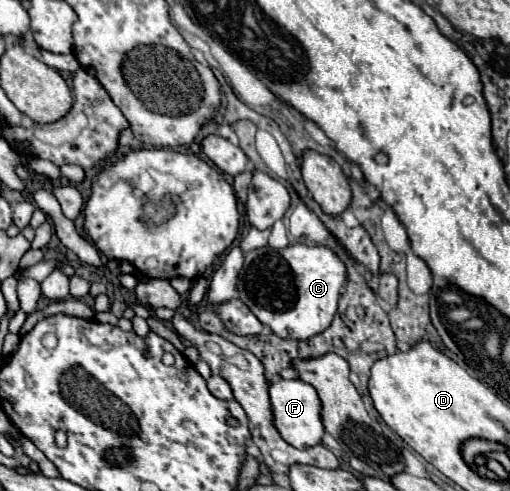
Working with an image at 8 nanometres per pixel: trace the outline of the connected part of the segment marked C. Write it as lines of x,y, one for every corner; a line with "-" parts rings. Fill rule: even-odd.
294,244
284,250
264,246
246,254
238,280
238,298
280,338
308,340
332,324
346,280
344,262
328,246

